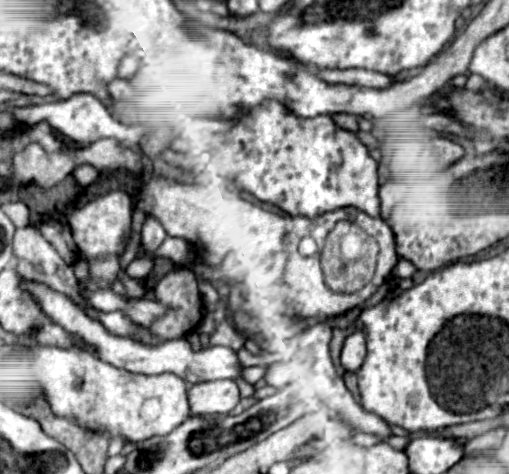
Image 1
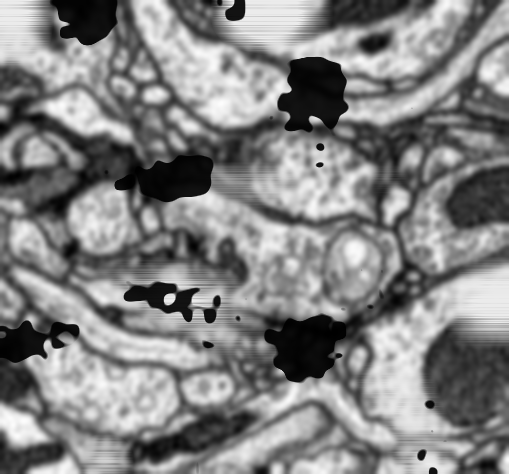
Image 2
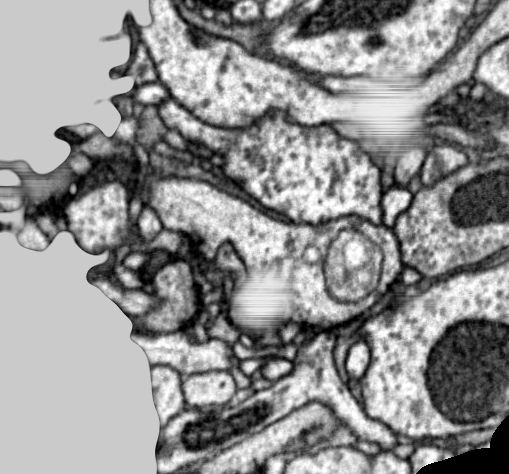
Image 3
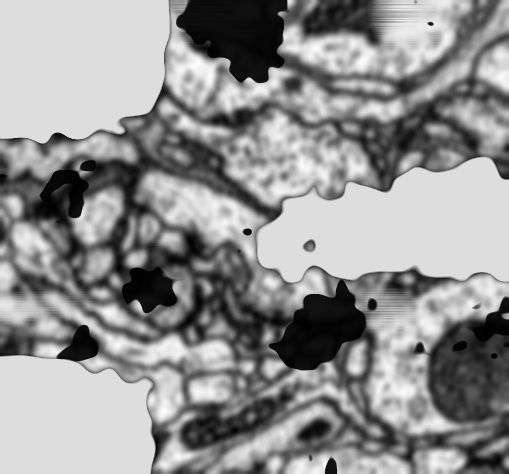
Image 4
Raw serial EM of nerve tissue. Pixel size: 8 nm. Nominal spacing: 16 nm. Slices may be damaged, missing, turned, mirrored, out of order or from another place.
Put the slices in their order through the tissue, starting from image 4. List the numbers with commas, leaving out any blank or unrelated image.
4, 1, 3, 2

